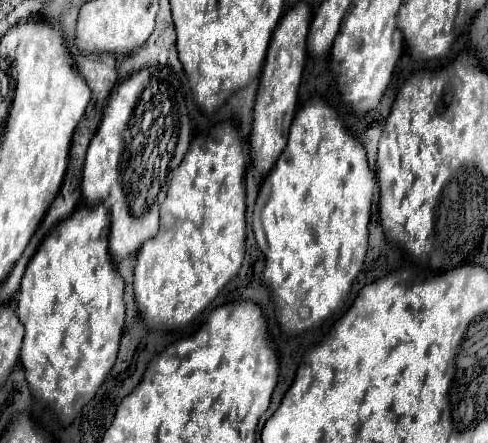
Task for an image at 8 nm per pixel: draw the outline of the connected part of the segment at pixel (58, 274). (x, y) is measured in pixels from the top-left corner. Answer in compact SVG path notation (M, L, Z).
M96 204L92 208L90 206L82 206L70 218L62 220L50 232L50 236L44 238L42 246L38 248L38 252L30 260L30 264L28 264L26 272L24 272L24 278L22 278L20 294L18 294L18 318L22 320L22 324L26 328L20 360L22 360L24 370L26 370L26 380L28 380L30 392L32 392L32 396L36 400L48 404L48 408L54 408L54 412L56 412L56 416L60 418L62 424L70 424L76 418L76 414L82 410L82 406L88 404L96 396L98 388L104 384L110 368L114 366L116 354L118 354L118 344L120 344L120 336L122 336L122 328L124 328L124 280L122 280L122 276L118 274L118 270L114 268L114 264L112 264L112 260L108 256L108 226L110 226L110 212L108 212L106 204Z

